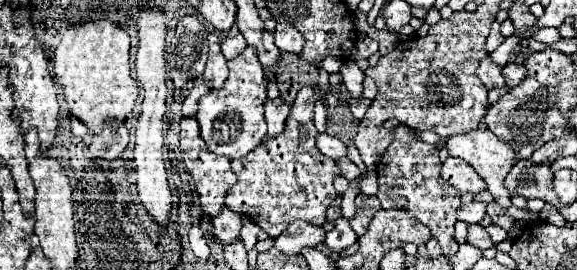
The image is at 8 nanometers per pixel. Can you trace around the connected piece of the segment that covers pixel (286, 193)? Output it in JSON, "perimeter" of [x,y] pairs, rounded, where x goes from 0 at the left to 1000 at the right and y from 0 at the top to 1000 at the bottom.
{"perimeter":[[[530,319],[516,341],[516,356],[503,400],[503,422],[496,437],[496,467],[492,467],[489,496],[482,496],[478,511],[458,511],[458,526],[451,541],[444,541],[444,556],[437,556],[437,570],[402,593],[402,637],[412,652],[412,674],[392,711],[392,763],[412,793],[430,800],[468,881],[485,874],[499,844],[499,830],[516,807],[527,807],[534,822],[544,822],[548,837],[558,837],[565,822],[565,778],[586,726],[579,704],[579,659],[589,652],[589,622],[575,585],[562,578],[551,556],[551,541],[548,541],[551,481],[544,474],[541,444],[544,444],[544,326]]]}

